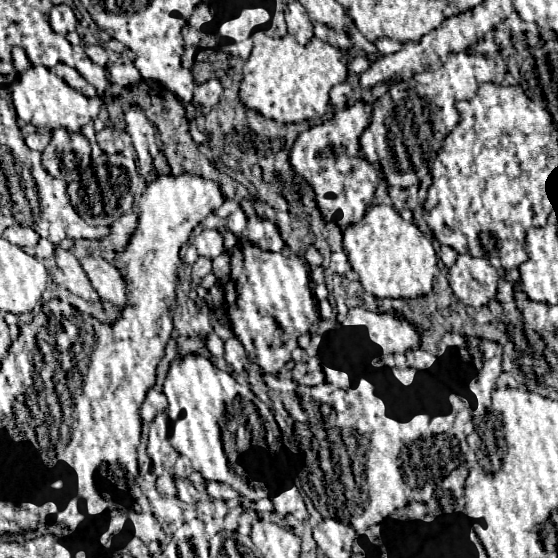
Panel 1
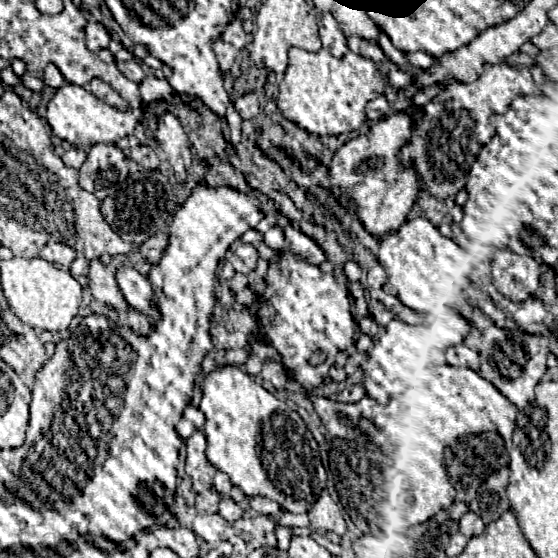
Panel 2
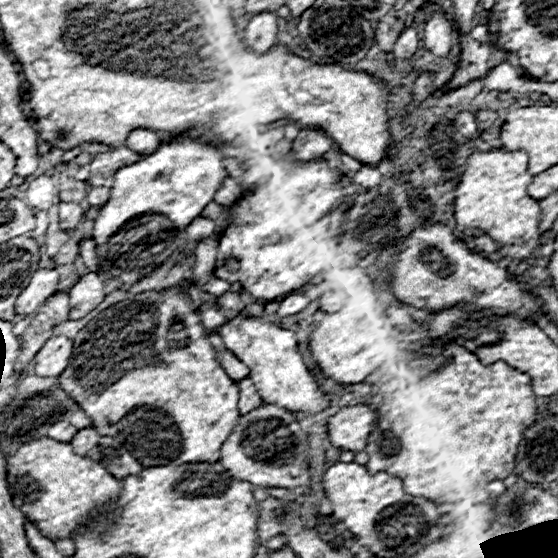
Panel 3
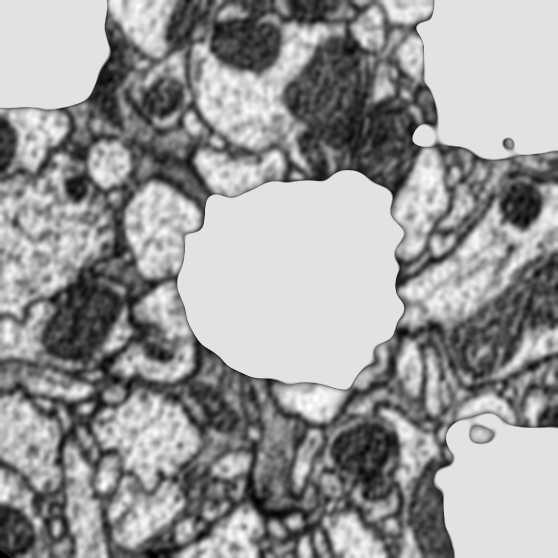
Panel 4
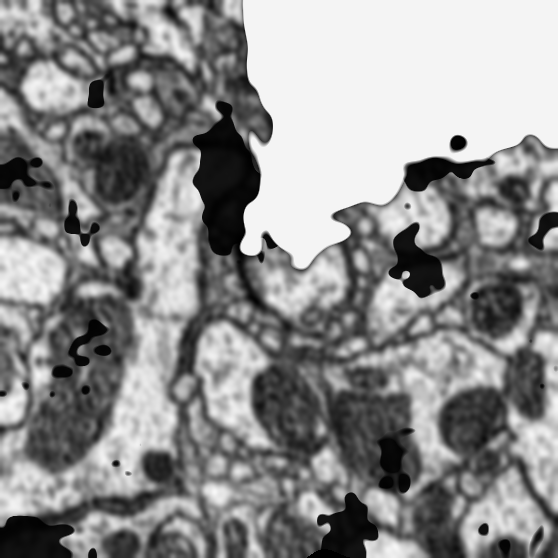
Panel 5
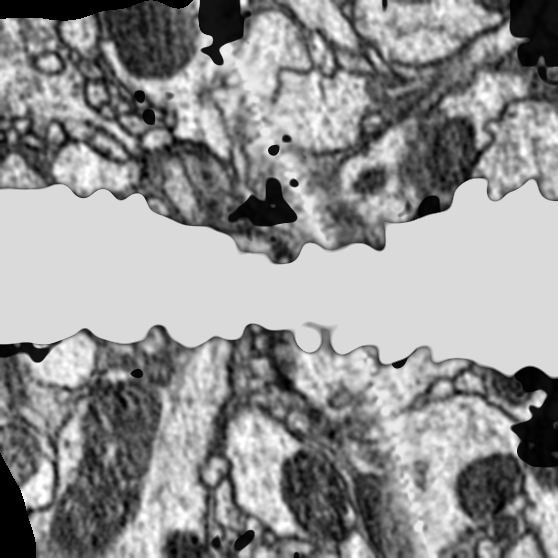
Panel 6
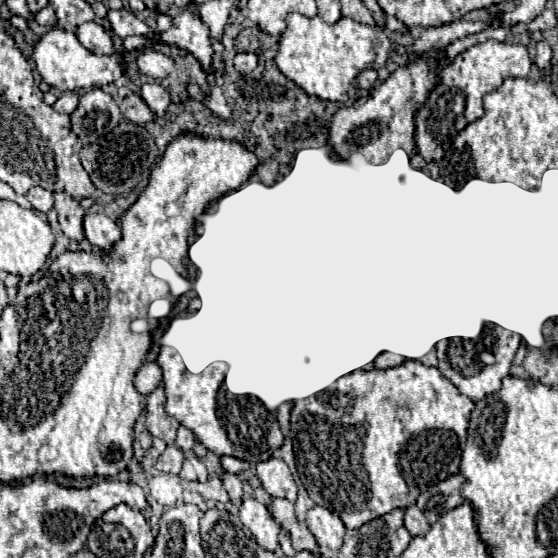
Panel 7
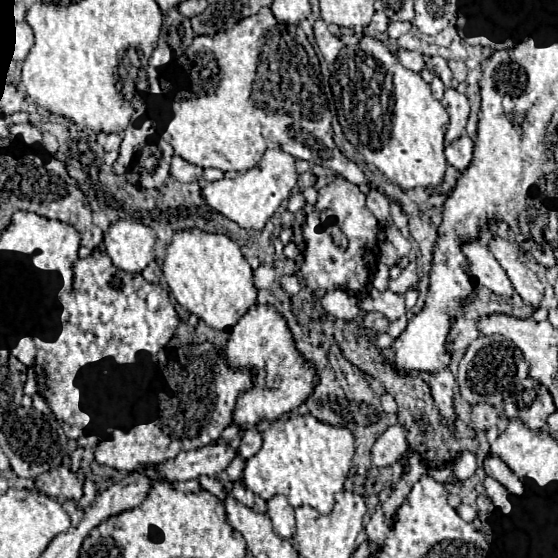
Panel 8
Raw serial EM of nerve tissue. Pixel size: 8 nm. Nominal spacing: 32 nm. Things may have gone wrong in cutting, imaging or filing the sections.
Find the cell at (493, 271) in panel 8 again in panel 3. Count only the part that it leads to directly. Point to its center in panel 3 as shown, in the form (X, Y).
(261, 33)

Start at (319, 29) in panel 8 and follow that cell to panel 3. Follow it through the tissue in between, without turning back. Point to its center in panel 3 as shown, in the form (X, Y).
(88, 292)

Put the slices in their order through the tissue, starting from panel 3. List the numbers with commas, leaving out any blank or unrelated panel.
3, 7, 5, 6, 2, 1, 4, 8

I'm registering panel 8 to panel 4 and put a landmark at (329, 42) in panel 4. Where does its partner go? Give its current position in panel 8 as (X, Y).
(262, 33)

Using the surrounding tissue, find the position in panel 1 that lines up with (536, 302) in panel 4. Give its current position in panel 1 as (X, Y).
(43, 409)

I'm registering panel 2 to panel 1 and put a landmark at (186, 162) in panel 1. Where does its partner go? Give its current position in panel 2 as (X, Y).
(222, 178)

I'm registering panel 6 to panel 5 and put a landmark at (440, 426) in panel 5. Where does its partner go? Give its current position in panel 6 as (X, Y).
(457, 493)

